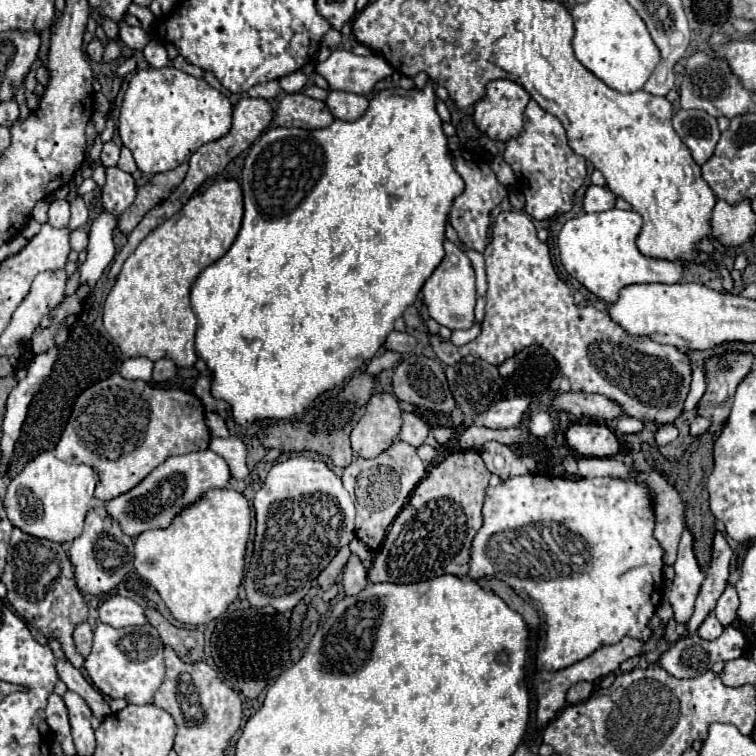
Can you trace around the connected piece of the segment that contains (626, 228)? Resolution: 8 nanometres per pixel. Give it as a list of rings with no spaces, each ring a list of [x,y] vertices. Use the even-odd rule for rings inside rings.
[[[617,207],[601,213],[585,213],[569,219],[559,231],[559,251],[563,267],[585,285],[593,295],[607,303],[619,299],[619,291],[635,283],[677,283],[683,277],[685,265],[681,261],[649,259],[639,253],[635,235],[641,229],[641,215],[635,211],[621,211]]]

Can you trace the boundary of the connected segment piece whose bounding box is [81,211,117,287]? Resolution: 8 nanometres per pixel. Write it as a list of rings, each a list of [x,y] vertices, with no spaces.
[[[101,211],[93,219],[91,231],[89,231],[89,255],[87,255],[87,261],[81,265],[81,283],[89,283],[91,287],[95,287],[105,267],[111,263],[115,255],[115,245],[113,245],[115,225],[117,225],[117,219],[109,219],[105,211]]]

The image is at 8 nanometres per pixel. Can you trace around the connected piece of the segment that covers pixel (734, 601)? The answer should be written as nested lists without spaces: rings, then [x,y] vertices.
[[[729,583],[727,589],[723,591],[723,595],[719,597],[717,607],[715,607],[713,613],[717,615],[717,619],[721,621],[721,625],[727,627],[727,625],[733,625],[735,623],[737,609],[739,609],[739,595],[737,595],[735,587]]]

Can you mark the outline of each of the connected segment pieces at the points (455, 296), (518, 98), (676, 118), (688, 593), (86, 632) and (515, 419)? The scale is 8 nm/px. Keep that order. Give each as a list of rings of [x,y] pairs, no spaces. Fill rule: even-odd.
[[[445,241],[445,257],[427,283],[421,289],[423,301],[429,309],[429,315],[449,329],[469,329],[473,325],[473,307],[475,307],[475,273],[469,257],[451,241]]]
[[[489,81],[485,97],[473,107],[473,121],[479,131],[489,135],[489,139],[507,141],[521,133],[523,113],[529,99],[529,93],[515,81]]]
[[[679,109],[673,115],[673,127],[683,143],[691,149],[693,159],[703,165],[711,155],[719,139],[717,119],[705,111],[685,111]]]
[[[685,529],[679,541],[679,555],[675,561],[675,579],[673,585],[667,589],[667,599],[675,611],[675,621],[687,625],[693,615],[693,605],[705,573],[699,569],[697,559],[693,555],[693,537]]]
[[[81,623],[75,627],[75,633],[73,633],[73,639],[75,639],[75,647],[77,651],[87,657],[89,651],[91,651],[91,643],[93,643],[93,631],[91,631],[91,625],[89,623]]]
[[[525,397],[501,399],[489,407],[489,411],[485,415],[485,427],[493,427],[493,429],[517,427],[521,423],[527,407],[529,407],[529,401]]]

